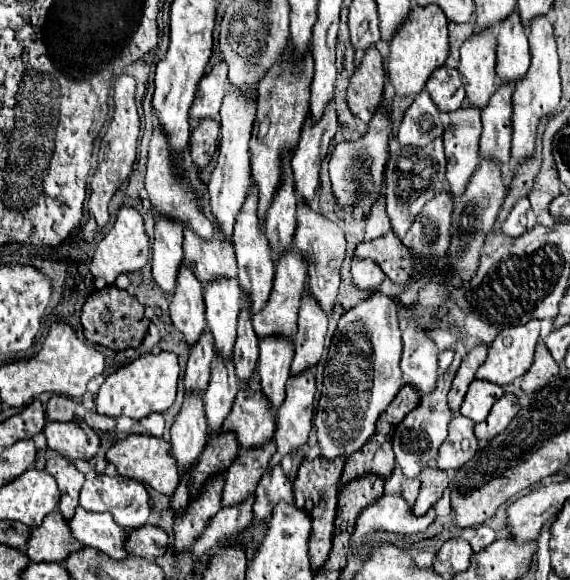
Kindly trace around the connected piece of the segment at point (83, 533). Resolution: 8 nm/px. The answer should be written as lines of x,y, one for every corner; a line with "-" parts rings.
78,507
74,519
70,521
72,535
86,547
94,547
108,553
116,561
124,561
128,551
124,547
128,529
120,527
108,513
90,513

